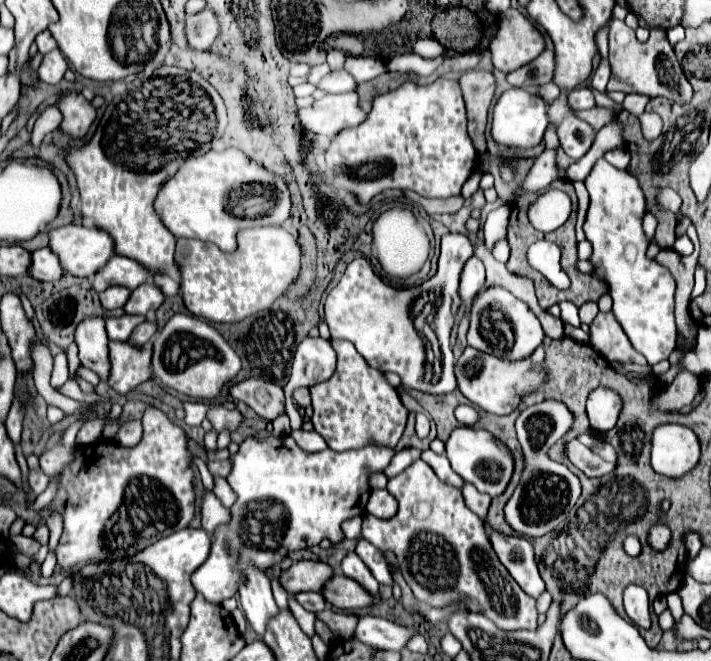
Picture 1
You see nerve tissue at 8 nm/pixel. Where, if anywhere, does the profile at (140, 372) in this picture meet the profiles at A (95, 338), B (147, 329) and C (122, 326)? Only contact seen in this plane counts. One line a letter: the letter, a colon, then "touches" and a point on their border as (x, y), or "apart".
A: touches (109, 361)
B: touches (132, 345)
C: touches (118, 340)

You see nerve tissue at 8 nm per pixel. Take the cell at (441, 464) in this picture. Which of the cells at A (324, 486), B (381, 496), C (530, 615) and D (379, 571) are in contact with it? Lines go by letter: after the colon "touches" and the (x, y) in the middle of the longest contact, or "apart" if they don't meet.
A: apart
B: apart
C: touches (437, 475)
D: apart

